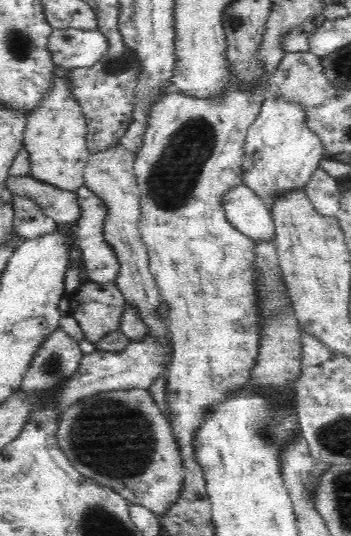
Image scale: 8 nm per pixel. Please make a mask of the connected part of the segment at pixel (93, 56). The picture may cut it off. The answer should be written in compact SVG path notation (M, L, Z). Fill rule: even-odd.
M52 30L47 48L57 67L71 70L78 66L91 66L107 50L106 38L96 30Z

